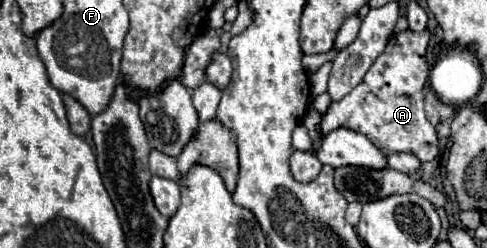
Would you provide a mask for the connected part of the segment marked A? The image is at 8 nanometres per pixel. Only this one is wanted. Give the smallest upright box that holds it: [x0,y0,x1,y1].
[321,30,439,162]

